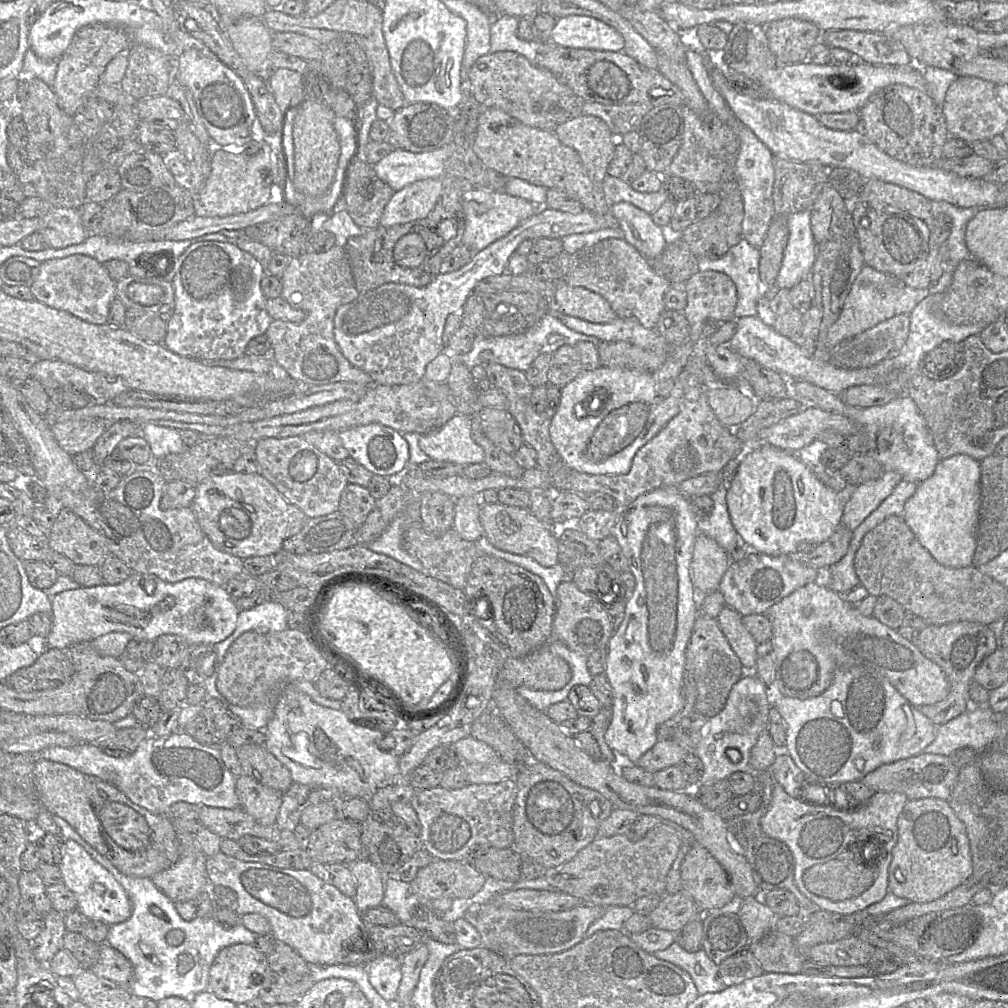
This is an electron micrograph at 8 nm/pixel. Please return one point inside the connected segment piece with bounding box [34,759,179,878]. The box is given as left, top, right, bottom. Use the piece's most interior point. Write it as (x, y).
(138, 843)

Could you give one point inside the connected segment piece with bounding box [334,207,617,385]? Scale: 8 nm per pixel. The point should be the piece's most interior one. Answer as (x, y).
(392, 332)

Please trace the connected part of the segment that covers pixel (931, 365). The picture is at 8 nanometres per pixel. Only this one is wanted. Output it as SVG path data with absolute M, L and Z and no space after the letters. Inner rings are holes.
M944 341L926 355L920 372L931 379L943 380L956 374L964 363L963 342Z

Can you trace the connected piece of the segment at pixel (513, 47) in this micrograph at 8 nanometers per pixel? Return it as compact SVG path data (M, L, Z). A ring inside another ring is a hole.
M499 15L492 19L490 28L490 53L498 51L516 52L534 63L540 42L524 41L518 38L519 18L511 15Z

